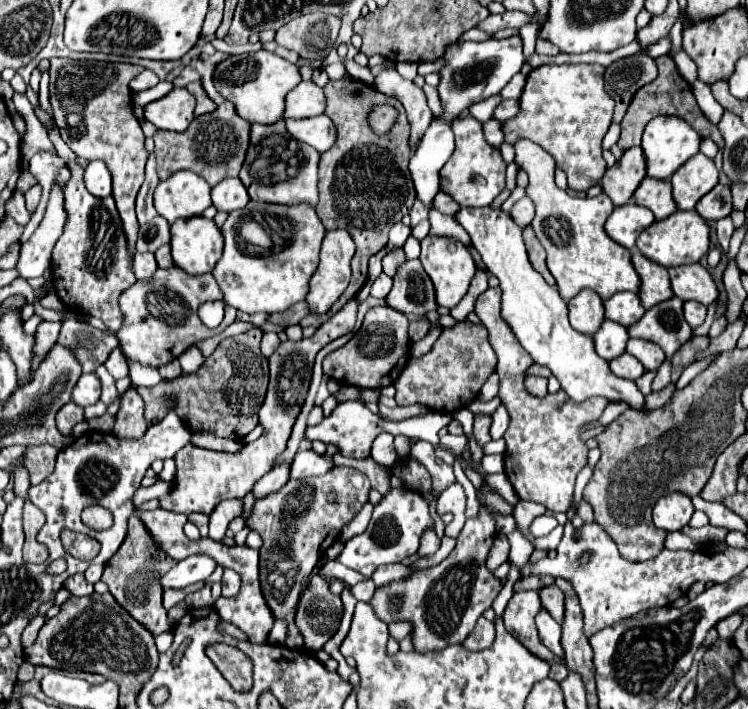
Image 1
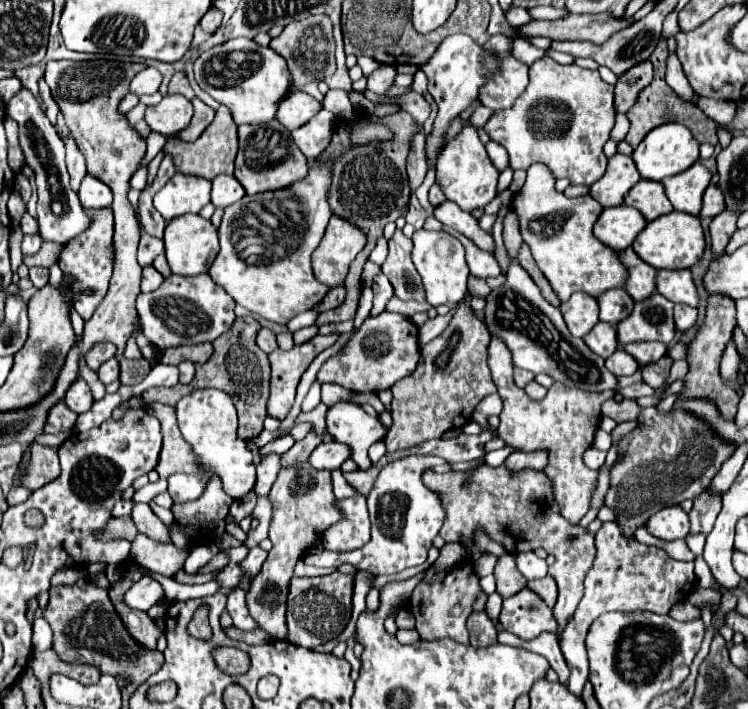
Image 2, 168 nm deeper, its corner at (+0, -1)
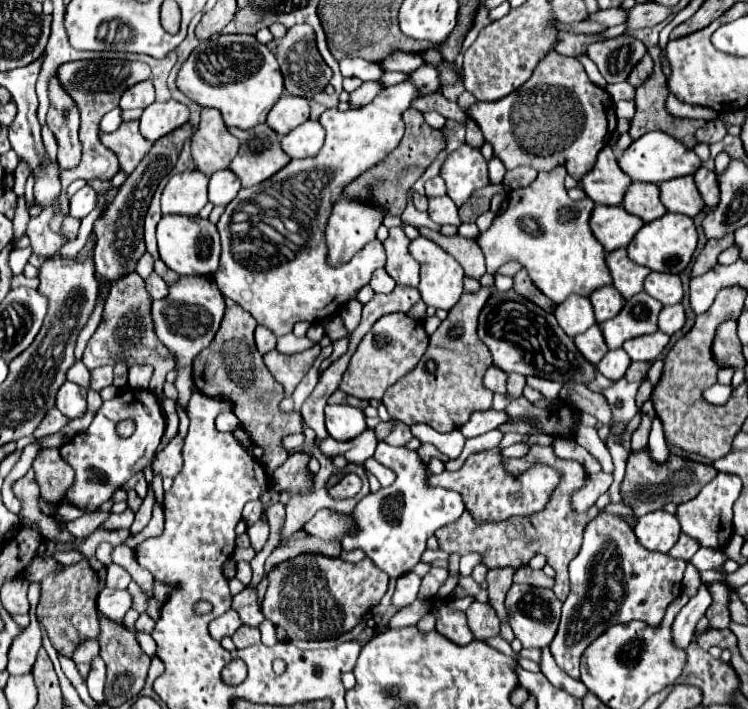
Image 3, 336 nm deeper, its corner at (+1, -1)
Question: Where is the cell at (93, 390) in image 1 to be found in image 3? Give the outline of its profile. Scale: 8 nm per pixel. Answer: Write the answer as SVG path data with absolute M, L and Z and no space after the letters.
M66 381L56 397L56 407L68 417L68 419L78 419L86 413L86 393L84 387Z

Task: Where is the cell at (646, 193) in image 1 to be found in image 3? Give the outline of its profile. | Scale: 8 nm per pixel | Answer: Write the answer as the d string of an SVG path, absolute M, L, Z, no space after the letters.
M632 183L624 195L622 207L628 213L638 215L644 223L666 215L666 207L660 201L660 189L652 183Z

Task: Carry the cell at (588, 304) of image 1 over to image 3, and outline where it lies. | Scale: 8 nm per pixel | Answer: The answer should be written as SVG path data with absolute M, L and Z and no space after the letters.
M570 295L564 303L560 303L554 309L554 315L558 319L558 325L570 335L576 337L590 329L596 319L594 319L594 309L588 297L582 295Z

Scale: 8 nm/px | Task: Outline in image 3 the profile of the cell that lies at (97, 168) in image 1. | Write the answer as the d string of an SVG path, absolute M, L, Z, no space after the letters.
M90 185L82 187L70 197L70 213L72 217L78 217L78 219L84 219L90 211L96 209L96 205L98 205L98 191L92 189Z

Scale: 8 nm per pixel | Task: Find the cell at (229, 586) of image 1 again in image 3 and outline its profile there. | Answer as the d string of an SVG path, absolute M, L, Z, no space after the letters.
M228 609L222 617L216 617L216 619L208 625L208 631L210 631L210 635L212 635L216 641L220 641L224 635L232 635L240 625L242 625L240 615L238 615L234 609Z

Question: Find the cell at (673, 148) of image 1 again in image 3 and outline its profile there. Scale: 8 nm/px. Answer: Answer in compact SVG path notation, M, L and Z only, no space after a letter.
M652 131L636 139L618 161L620 161L620 167L626 169L626 173L632 177L632 181L646 181L646 183L656 183L656 185L674 177L692 175L700 167L700 159L696 157L692 149L688 149L684 143L680 143L678 139L662 131Z

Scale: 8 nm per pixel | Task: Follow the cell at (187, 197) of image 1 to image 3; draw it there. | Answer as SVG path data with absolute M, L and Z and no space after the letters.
M200 171L174 175L162 191L162 213L198 215L208 203L208 177Z

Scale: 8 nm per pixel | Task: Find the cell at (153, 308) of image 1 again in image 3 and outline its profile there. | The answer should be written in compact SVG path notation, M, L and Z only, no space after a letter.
M180 277L168 287L164 299L152 301L152 321L158 339L176 355L178 367L190 365L192 359L210 345L222 317L226 313L226 301L212 277Z

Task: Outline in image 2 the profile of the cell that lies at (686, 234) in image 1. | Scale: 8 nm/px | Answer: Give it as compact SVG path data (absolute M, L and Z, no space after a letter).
M671 211L647 223L647 227L637 235L633 243L633 251L655 269L689 269L701 259L703 249L705 249L705 237L699 219L679 211Z

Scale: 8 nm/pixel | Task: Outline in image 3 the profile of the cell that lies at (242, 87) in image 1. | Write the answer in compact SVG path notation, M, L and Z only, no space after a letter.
M220 35L220 37L212 37L210 43L206 41L200 43L192 51L188 61L182 65L176 83L184 95L198 101L202 107L220 109L224 123L228 127L238 127L238 129L252 129L264 123L268 111L276 105L276 101L284 93L284 79L274 53L266 45L258 43L254 35Z

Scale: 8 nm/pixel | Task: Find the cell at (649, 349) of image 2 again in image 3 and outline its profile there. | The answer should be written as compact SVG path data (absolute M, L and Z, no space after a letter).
M658 331L658 333L646 335L646 337L626 341L624 351L628 353L628 357L632 361L654 361L664 353L668 341L670 341L670 337L664 335L662 331Z

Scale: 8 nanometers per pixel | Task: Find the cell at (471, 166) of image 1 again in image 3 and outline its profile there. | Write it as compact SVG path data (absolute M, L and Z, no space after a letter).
M464 143L446 157L440 169L440 177L446 181L448 197L460 207L472 197L474 191L490 183L488 161L478 147Z

